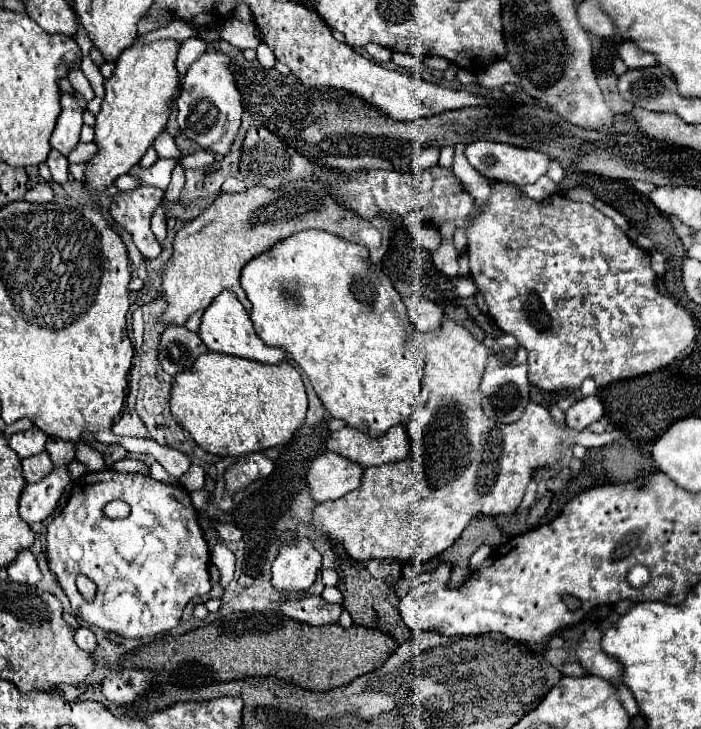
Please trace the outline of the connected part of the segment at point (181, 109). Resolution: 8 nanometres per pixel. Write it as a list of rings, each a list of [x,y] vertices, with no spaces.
[[[205,52],[203,56],[199,56],[189,66],[187,76],[185,76],[185,84],[183,84],[183,92],[177,98],[177,122],[179,122],[181,132],[189,140],[201,144],[203,150],[209,150],[209,152],[231,152],[231,144],[235,142],[237,132],[241,128],[241,114],[243,114],[241,96],[239,96],[239,90],[235,86],[233,74],[229,70],[229,58],[225,54],[221,54],[221,52]]]

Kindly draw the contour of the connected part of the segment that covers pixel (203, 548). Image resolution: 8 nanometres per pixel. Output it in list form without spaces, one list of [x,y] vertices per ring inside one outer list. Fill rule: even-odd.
[[[115,470],[87,472],[73,486],[67,506],[47,526],[47,566],[57,576],[73,612],[87,624],[125,638],[145,638],[175,628],[187,602],[193,596],[209,594],[209,560],[211,552],[189,492],[181,484],[163,484],[143,474],[123,474]],[[111,500],[127,502],[131,514],[125,520],[107,518],[103,514],[103,502]],[[77,574],[83,574],[97,584],[97,596],[93,602],[87,602],[79,594],[75,586]]]

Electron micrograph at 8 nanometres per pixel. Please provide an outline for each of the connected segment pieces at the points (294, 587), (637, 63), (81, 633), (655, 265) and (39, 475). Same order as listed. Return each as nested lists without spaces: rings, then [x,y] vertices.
[[[303,538],[293,546],[283,546],[273,562],[271,584],[283,594],[307,592],[321,568],[321,554],[313,548],[311,540]]]
[[[627,40],[627,42],[621,44],[621,48],[619,48],[619,58],[621,58],[621,60],[625,62],[625,66],[631,68],[631,70],[635,70],[635,68],[639,70],[639,68],[657,66],[655,56],[649,54],[649,52],[639,52],[637,44],[631,42],[631,40]]]
[[[79,628],[75,632],[75,644],[81,648],[81,650],[87,650],[87,652],[93,652],[97,648],[97,638],[93,634],[93,630],[89,628]]]
[[[652,252],[651,256],[651,267],[654,270],[654,272],[662,277],[665,274],[665,270],[666,270],[666,260],[663,257],[663,255],[660,252]]]
[[[47,452],[29,456],[23,460],[23,478],[27,482],[39,482],[53,470],[53,462]]]

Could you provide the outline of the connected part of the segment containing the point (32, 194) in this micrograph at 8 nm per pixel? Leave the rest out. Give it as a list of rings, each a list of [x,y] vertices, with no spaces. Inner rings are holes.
[[[39,182],[35,186],[31,186],[25,194],[27,202],[39,202],[39,204],[47,204],[53,200],[53,190],[47,182]]]

